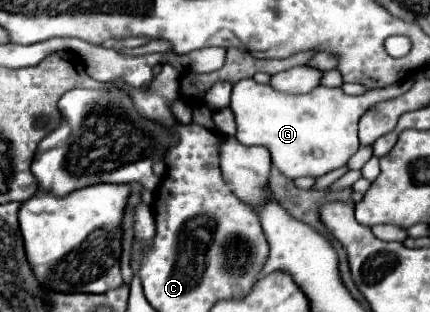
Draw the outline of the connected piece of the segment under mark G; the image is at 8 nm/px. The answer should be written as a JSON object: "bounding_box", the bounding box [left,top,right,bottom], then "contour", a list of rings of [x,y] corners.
{"bounding_box":[231,80,413,178],"contour":[[[255,80],[233,84],[231,110],[237,120],[237,140],[245,146],[263,144],[269,148],[273,164],[289,178],[323,176],[347,164],[357,152],[357,122],[377,102],[397,98],[413,86],[411,80],[381,90],[369,90],[367,96],[349,96],[341,88],[317,86],[309,94],[287,94]]]}

